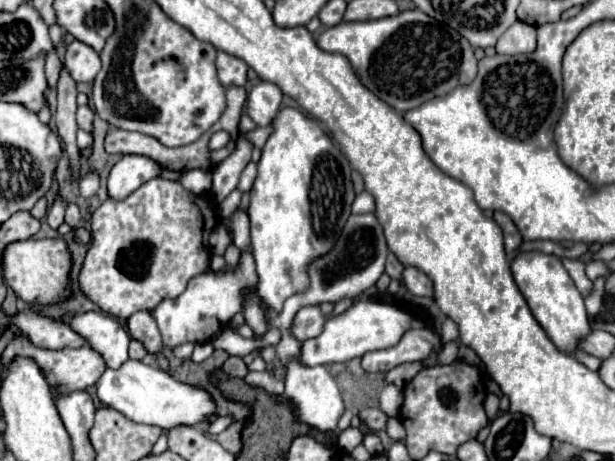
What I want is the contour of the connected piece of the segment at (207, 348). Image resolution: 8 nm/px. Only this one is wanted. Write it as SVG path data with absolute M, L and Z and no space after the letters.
M208 341L208 343L198 343L198 345L194 347L192 361L194 361L194 363L204 361L204 359L208 359L208 357L212 355L212 351L214 351L214 347L212 347L212 343L210 343L210 341Z

